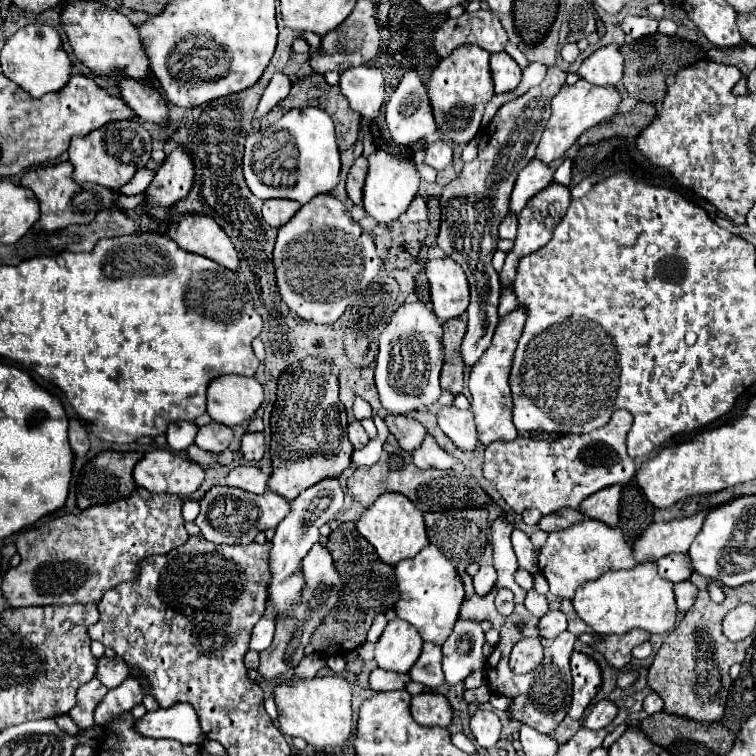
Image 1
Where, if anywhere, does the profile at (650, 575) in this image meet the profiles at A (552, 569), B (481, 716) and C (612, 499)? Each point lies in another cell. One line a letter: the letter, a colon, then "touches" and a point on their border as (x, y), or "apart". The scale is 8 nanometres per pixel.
A: touches (601, 575)
B: apart
C: apart

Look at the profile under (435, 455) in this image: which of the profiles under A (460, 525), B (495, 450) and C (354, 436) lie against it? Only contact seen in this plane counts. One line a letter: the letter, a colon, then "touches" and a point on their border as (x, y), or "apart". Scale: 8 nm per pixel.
A: apart
B: apart
C: apart

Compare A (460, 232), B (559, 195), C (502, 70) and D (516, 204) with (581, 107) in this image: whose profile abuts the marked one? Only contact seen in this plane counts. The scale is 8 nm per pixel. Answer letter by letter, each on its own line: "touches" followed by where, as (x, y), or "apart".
A: touches (549, 117)
B: apart
C: apart
D: touches (541, 161)

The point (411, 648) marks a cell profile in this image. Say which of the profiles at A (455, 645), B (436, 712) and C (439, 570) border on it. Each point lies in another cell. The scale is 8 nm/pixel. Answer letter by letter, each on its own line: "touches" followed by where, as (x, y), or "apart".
A: apart
B: apart
C: touches (412, 626)

